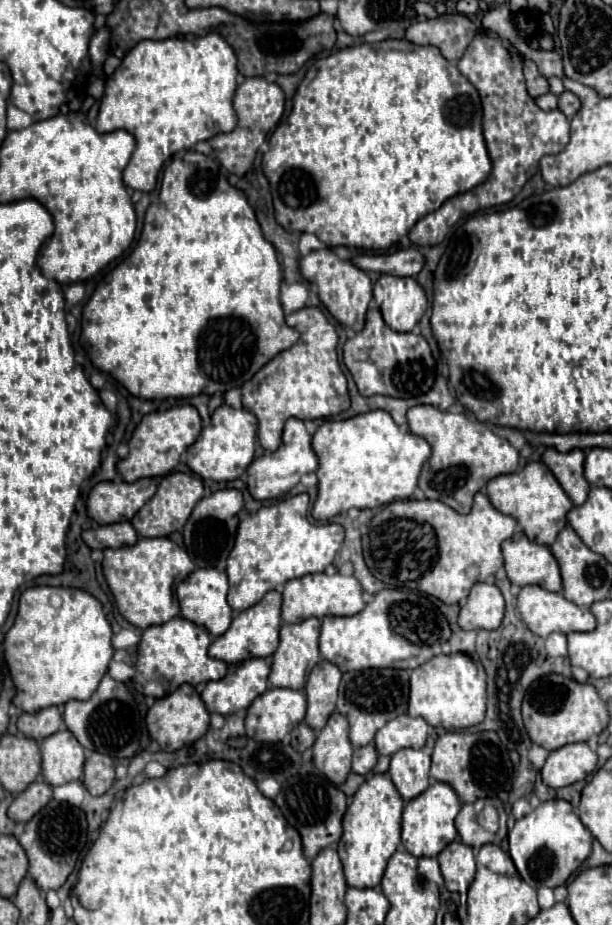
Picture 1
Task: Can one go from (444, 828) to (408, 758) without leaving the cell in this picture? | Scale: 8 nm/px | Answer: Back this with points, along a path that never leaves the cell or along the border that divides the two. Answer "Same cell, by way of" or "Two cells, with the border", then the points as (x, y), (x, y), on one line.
Two cells, with the border (407, 802), (409, 802), (409, 800), (412, 800), (413, 798), (416, 798), (417, 796), (419, 796), (419, 794), (422, 794), (431, 785), (431, 780)

